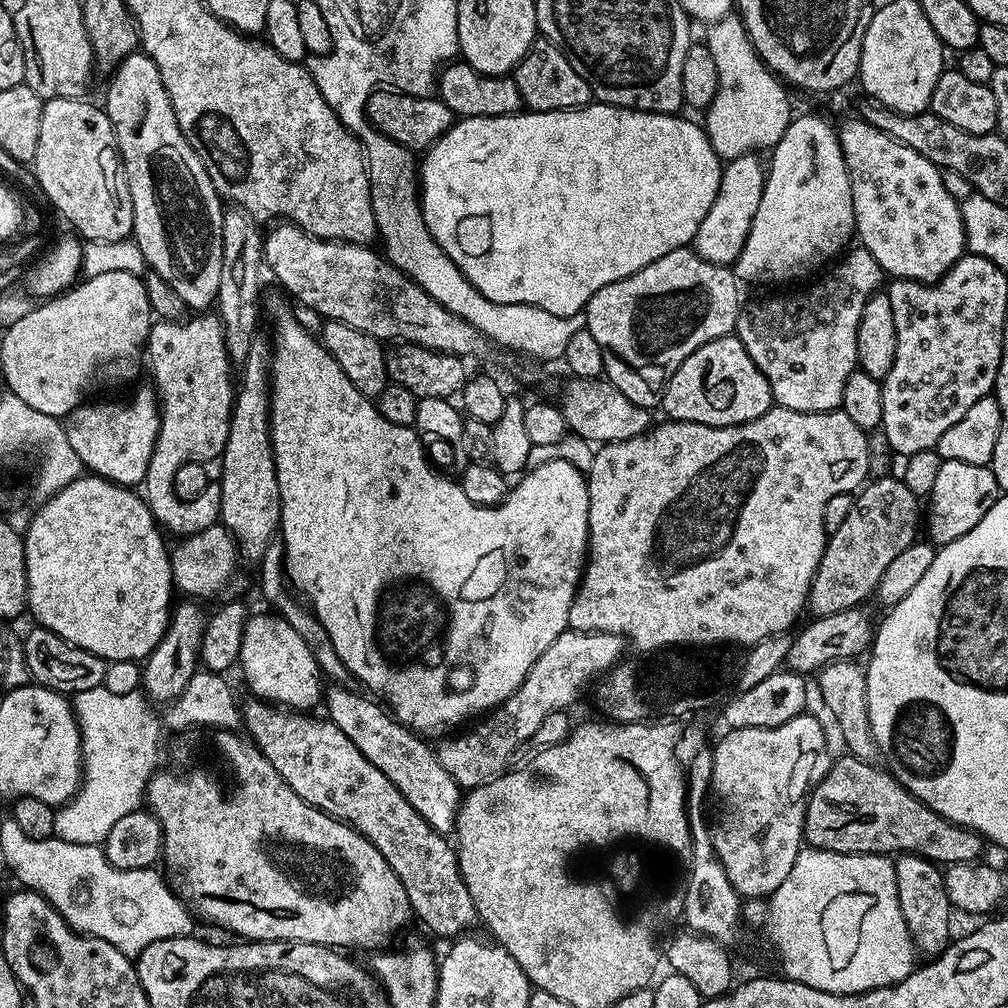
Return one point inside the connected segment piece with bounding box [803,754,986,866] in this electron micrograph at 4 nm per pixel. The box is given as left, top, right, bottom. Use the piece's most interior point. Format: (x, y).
(854, 809)

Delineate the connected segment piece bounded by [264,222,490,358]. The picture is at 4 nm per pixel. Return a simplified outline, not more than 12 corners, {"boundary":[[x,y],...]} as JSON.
{"boundary":[[269,227],[297,300],[381,342],[484,356],[488,337],[375,247]]}

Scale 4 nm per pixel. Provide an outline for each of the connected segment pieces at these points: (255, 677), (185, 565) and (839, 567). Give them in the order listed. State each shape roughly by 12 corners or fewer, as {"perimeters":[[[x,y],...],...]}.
{"perimeters":[[[249,615],[238,668],[251,695],[321,703],[322,673],[280,615]],[[217,522],[170,548],[185,597],[244,596],[236,540]],[[892,474],[859,489],[825,539],[813,617],[859,608],[917,539],[920,504]]]}

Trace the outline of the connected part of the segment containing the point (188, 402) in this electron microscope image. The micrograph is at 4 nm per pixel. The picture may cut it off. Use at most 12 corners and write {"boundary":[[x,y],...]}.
{"boundary":[[219,315],[157,319],[146,474],[224,455],[234,368]]}

